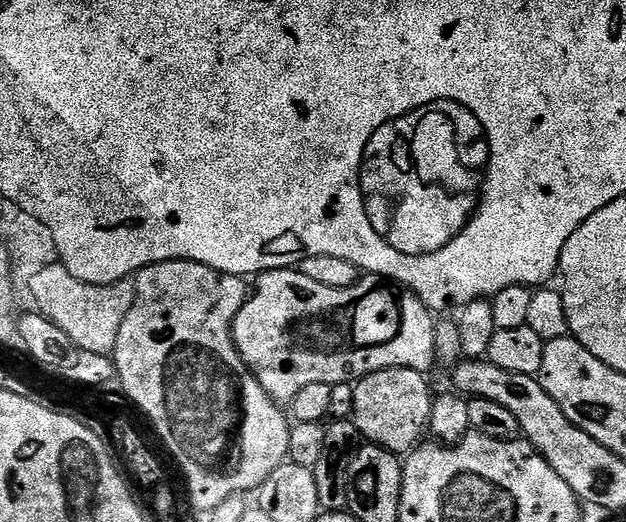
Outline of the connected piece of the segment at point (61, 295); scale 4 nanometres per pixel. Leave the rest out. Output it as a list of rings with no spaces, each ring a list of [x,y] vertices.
[[[63,264],[42,268],[42,272],[27,279],[26,286],[36,305],[33,307],[42,317],[56,324],[78,348],[104,355],[115,351],[122,320],[126,320],[136,299],[135,281],[125,280],[109,286],[86,284],[74,277]]]

